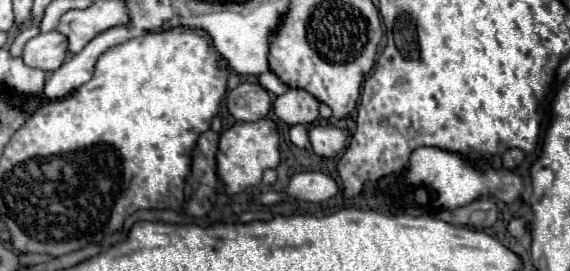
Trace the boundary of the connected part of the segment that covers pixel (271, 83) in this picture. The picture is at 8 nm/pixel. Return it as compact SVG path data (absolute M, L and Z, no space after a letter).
M265 72L265 74L261 74L261 76L259 76L259 84L265 86L265 90L269 90L269 92L275 94L275 96L281 96L281 94L285 94L285 92L289 90L289 86L283 84L281 78L275 76L273 72Z

